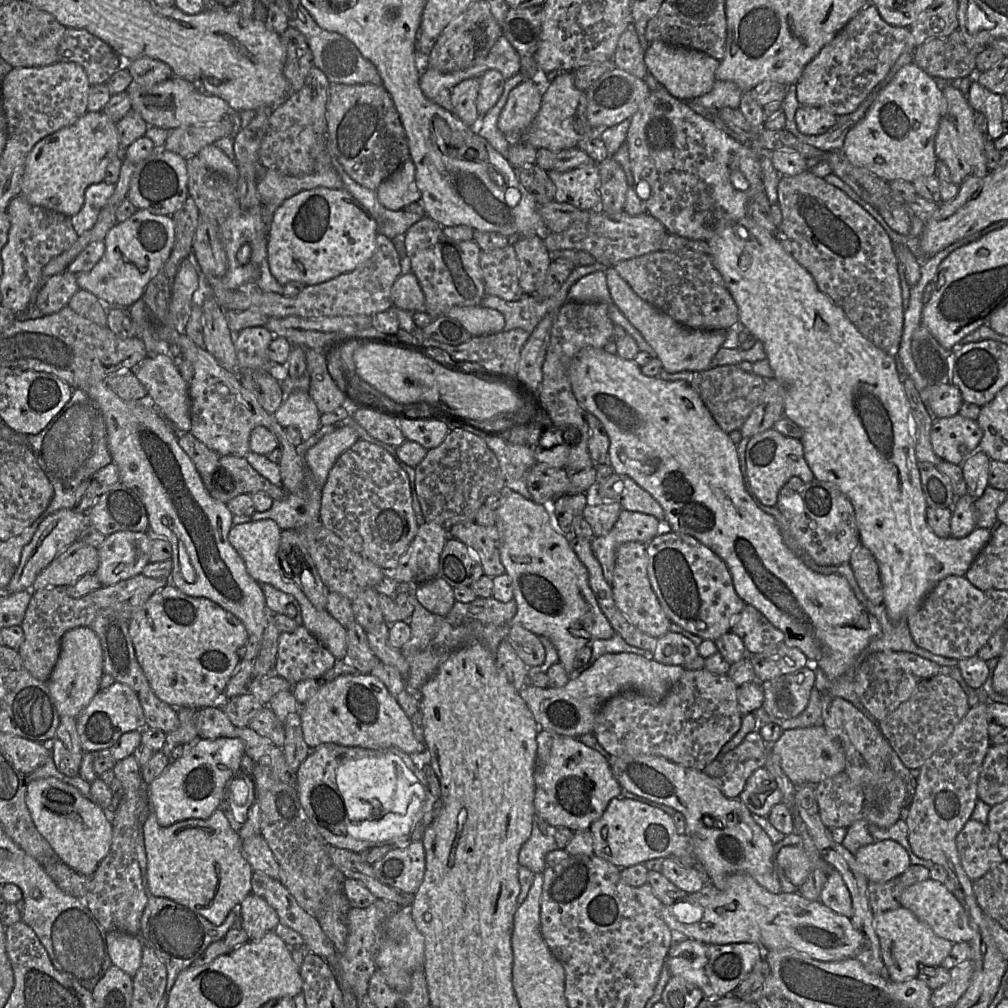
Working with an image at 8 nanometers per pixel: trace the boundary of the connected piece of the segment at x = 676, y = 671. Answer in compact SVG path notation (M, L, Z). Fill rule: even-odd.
M608 653L600 656L588 670L575 674L561 688L539 688L524 685L521 696L527 703L541 730L578 738L593 733L597 713L610 698L624 690L635 690L648 699L661 700L681 678L683 666L665 665L651 657L634 653Z

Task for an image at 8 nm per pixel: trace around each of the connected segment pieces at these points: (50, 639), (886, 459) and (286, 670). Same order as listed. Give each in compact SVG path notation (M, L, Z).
M138 574L116 584L102 586L80 598L68 595L66 586L47 587L35 591L25 611L20 627L24 640L17 649L24 667L36 679L47 682L60 655L63 635L77 627L88 627L98 611L114 609L129 619L157 591L169 584L169 579L155 579Z
M742 219L717 229L707 243L715 267L722 275L725 285L737 305L739 322L757 340L762 342L766 358L774 373L774 378L784 388L784 415L802 431L800 440L803 445L804 458L809 468L813 472L815 479L833 484L850 500L854 509L860 542L871 551L879 566L884 594L883 604L886 607L888 617L893 622L898 622L902 619L907 621L907 616L917 611L928 593L941 580L952 575L966 575L976 557L992 537L994 529L976 527L969 535L963 538L954 538L952 536L939 538L929 528L926 522L926 509L928 506L922 491L915 455L915 437L914 428L912 430L910 406L903 383L897 372L895 357L889 356L883 350L876 347L858 331L846 317L844 311L818 288L812 275L786 252L776 236L768 233L752 219Z
M304 626L278 637L274 672L292 685L322 677L335 665L336 659Z

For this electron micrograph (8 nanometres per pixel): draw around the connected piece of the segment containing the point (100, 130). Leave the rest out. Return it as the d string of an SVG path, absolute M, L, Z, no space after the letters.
M102 111L86 112L73 125L60 129L35 144L26 158L21 195L32 205L72 217L82 208L87 187L104 181L108 164L115 157L120 156L122 151L116 123Z

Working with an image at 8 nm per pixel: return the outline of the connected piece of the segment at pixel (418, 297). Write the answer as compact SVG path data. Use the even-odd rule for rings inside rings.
M414 273L401 274L391 288L392 306L410 312L425 312L425 298Z

